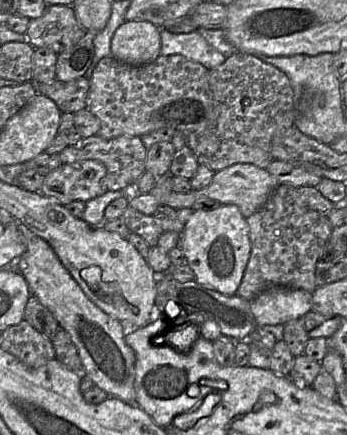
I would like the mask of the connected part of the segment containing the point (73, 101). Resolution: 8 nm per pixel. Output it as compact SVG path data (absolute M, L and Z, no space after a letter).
M85 76L69 82L61 82L56 79L50 83L36 84L38 92L53 100L61 112L76 113L87 108L87 98L89 94L90 81Z

